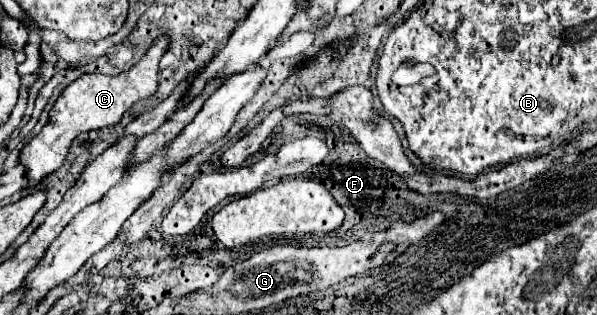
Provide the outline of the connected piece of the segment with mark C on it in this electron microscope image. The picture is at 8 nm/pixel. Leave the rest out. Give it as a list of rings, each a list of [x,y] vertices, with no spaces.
[[[161,34],[153,40],[151,48],[143,54],[143,58],[135,66],[131,66],[129,70],[125,70],[117,76],[107,76],[107,74],[97,74],[97,72],[83,74],[81,78],[77,78],[75,82],[71,82],[63,90],[63,94],[57,98],[55,106],[49,112],[49,122],[21,150],[19,162],[25,166],[29,188],[37,186],[47,174],[55,172],[63,164],[75,136],[79,136],[81,132],[97,130],[101,126],[117,124],[121,120],[121,116],[135,102],[149,98],[157,92],[157,88],[159,88],[159,62],[161,62],[167,46],[169,46],[169,38],[167,38],[167,34]]]

